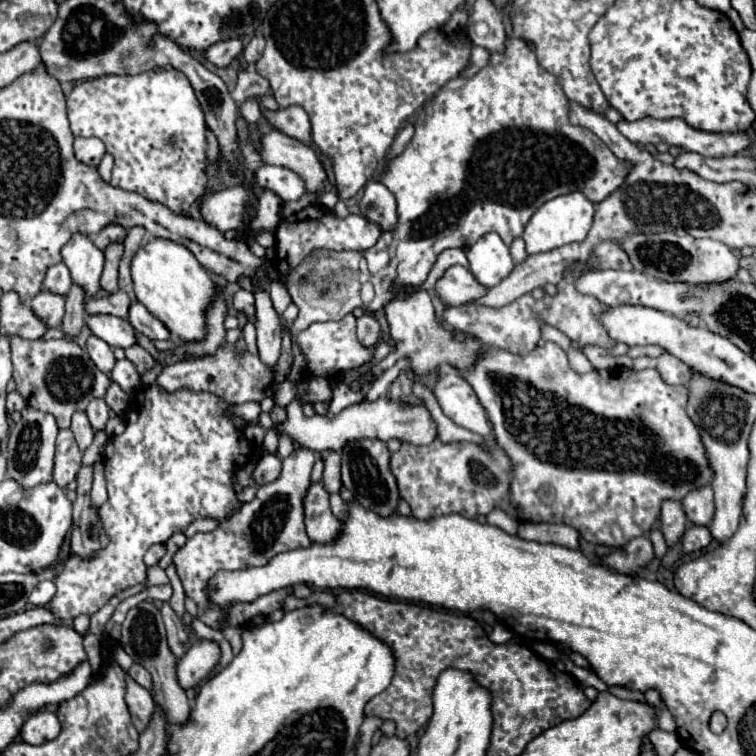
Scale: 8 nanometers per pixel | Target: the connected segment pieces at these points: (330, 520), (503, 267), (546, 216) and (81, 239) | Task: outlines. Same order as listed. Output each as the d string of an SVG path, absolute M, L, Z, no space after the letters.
M315 483L307 489L307 495L303 499L303 511L305 511L305 531L307 537L315 543L327 543L337 535L337 527L341 527L341 521L331 513L329 509L329 493L323 489L321 483Z
M489 233L481 237L473 247L469 247L467 259L469 271L485 287L493 287L503 281L515 267L509 247L497 233Z
M579 191L547 201L545 205L541 205L535 211L535 215L529 219L529 223L525 227L523 241L527 245L527 253L535 255L535 253L551 251L551 249L557 249L557 247L563 247L569 243L585 241L585 237L591 229L591 223L593 223L593 213L595 213L595 205L589 203L589 199L585 199L585 195Z
M75 233L71 241L61 249L63 263L69 267L71 277L81 287L89 287L89 297L99 291L99 279L103 271L103 251L85 233Z

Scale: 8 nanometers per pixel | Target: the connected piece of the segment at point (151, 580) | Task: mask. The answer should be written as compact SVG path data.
M155 565L155 567L147 569L147 583L149 583L149 587L151 585L165 585L165 583L169 583L169 577L165 575L165 571L159 565Z

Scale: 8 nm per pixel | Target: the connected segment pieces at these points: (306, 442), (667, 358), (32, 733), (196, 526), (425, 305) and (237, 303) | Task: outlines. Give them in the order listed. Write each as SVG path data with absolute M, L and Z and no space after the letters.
M297 395L287 405L287 421L275 423L279 433L287 433L293 441L297 441L303 447L309 447L313 451L339 451L347 441L363 439L363 437L375 437L381 441L389 441L391 437L397 437L399 441L409 439L409 443L429 443L433 435L437 435L437 425L431 419L425 405L403 405L399 401L389 399L377 399L375 403L355 403L347 409L343 409L337 417L327 419L321 415L305 417L301 411L301 397Z
M663 353L657 359L639 357L639 359L633 361L633 369L645 369L645 367L657 369L661 373L661 377L665 379L665 383L669 383L669 385L685 385L685 383L689 383L691 369L685 363L681 363L675 355Z
M37 711L27 717L27 721L21 727L21 737L29 745L41 745L45 741L51 741L59 735L61 725L55 713L51 711Z
M197 519L197 521L193 521L193 523L187 527L185 537L187 537L187 539L191 539L191 537L193 537L193 535L197 535L197 533L213 531L215 527L217 527L217 521L215 521L215 519Z
M403 285L403 287L395 287L393 293L395 297L385 303L385 317L387 317L393 339L401 339L401 347L395 347L395 350L384 360L369 368L375 376L380 376L383 371L392 367L403 357L411 359L411 369L417 375L425 375L437 369L441 363L447 363L455 369L465 367L465 363L469 363L469 351L461 351L457 343L449 343L449 331L443 329L441 323L437 321L429 291L423 291L423 289L413 291L411 285Z
M239 289L233 297L233 307L235 311L243 311L245 315L253 315L253 293Z

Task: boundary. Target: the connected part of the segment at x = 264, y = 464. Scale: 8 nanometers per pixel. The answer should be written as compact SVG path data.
M267 453L255 467L253 471L253 479L257 481L257 485L265 485L275 481L281 475L281 457Z

